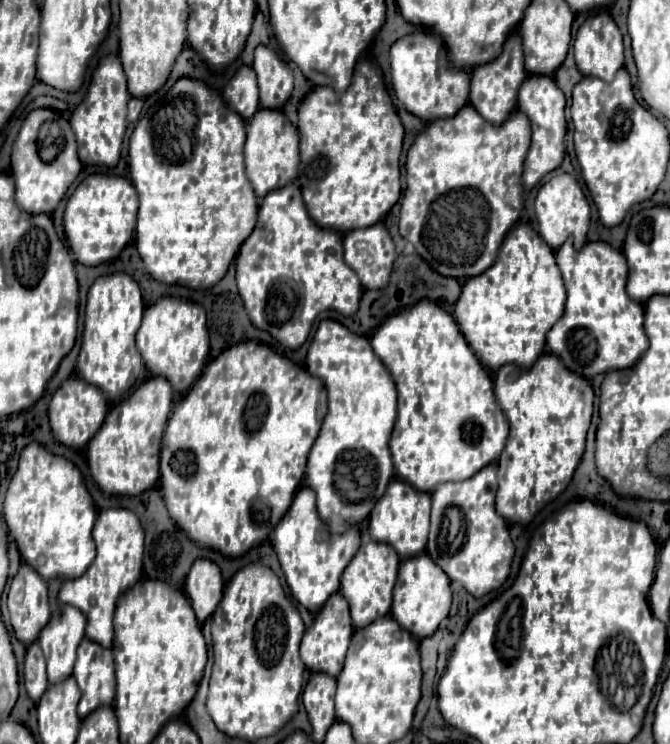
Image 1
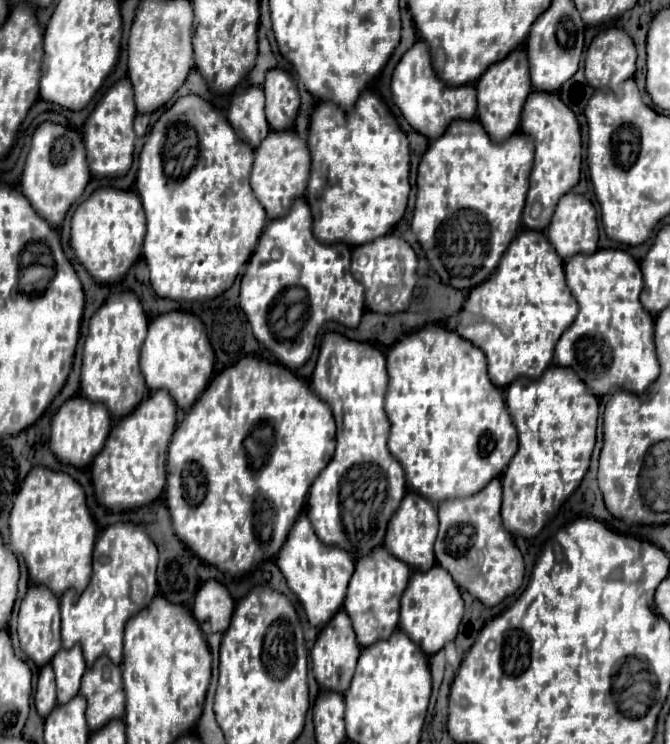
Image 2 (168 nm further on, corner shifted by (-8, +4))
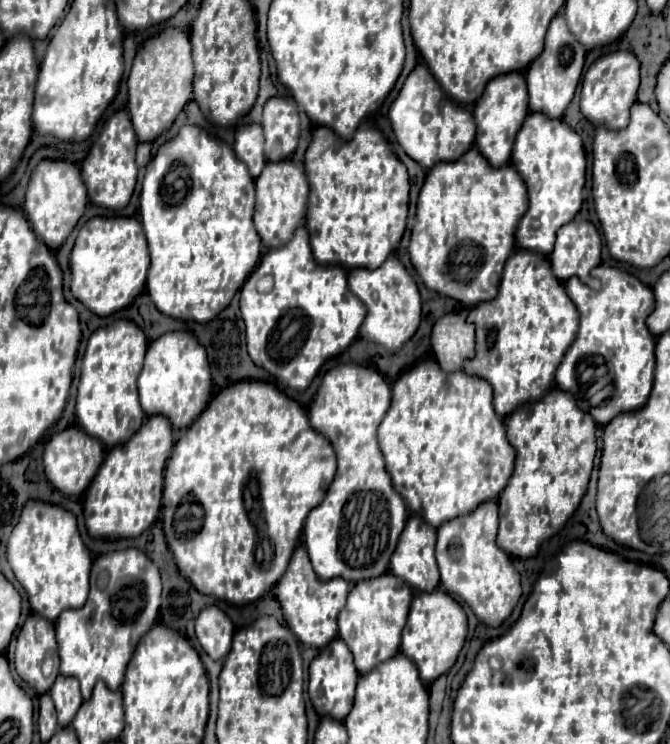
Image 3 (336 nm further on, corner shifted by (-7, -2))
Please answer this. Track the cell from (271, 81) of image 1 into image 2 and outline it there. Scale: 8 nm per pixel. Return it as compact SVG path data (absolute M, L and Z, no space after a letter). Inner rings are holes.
M269 70L267 72L267 80L263 86L265 92L265 114L267 114L267 122L273 130L291 130L295 126L295 118L297 118L297 110L299 110L299 90L295 80L283 72L283 70Z

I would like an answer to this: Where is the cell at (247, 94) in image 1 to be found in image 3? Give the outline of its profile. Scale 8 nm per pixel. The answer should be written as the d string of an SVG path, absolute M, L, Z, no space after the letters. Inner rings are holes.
M256 122L240 124L236 128L234 152L248 166L250 174L256 178L262 172L262 166L266 162L266 158L264 158L264 134L262 134L262 126L256 124Z

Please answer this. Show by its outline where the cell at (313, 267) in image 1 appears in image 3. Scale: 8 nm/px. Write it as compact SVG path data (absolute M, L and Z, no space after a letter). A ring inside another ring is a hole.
M298 226L292 240L270 248L240 292L240 312L246 324L250 358L268 370L282 386L306 390L326 358L340 354L358 336L366 306L350 294L342 266L322 266L310 250L308 232ZM270 274L274 286L268 294L258 290L260 278Z

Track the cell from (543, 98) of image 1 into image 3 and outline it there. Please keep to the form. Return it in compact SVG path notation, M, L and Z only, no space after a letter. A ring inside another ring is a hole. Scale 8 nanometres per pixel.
M530 112L516 136L512 164L518 168L528 186L528 210L516 230L516 244L526 250L550 254L556 230L570 222L582 206L582 188L586 182L586 156L582 138L560 118Z

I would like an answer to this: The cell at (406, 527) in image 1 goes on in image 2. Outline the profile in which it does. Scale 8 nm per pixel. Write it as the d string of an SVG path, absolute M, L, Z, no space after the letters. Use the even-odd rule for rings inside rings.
M407 492L403 498L399 510L391 518L391 524L387 526L387 536L385 536L385 548L391 552L391 556L399 558L413 570L427 572L429 568L435 566L435 554L433 554L433 542L437 538L437 506L429 502L427 498L419 496L417 492Z

